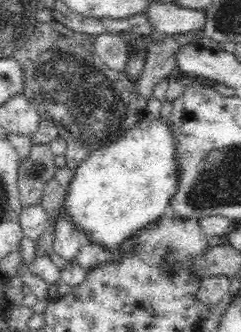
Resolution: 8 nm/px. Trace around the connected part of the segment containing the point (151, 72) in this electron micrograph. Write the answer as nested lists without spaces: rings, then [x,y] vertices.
[[[198,33],[174,34],[158,37],[158,41],[151,43],[148,48],[147,59],[141,74],[137,79],[137,95],[142,98],[152,98],[156,84],[163,79],[169,79],[172,70],[177,65],[175,52],[185,44],[190,44],[200,36]]]

